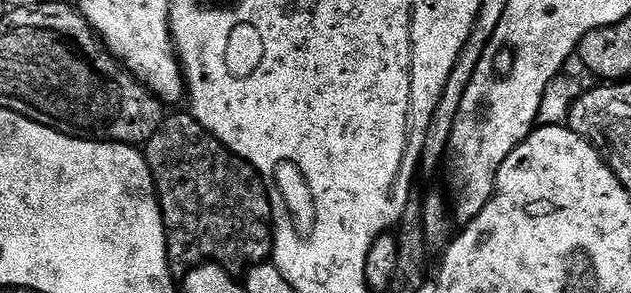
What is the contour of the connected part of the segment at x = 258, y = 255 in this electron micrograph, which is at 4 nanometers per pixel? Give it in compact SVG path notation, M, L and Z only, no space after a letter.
M184 112L184 114L169 113L165 117L164 122L158 128L158 132L154 132L154 136L146 144L146 157L152 179L156 185L156 198L160 202L160 211L164 217L164 235L168 241L168 266L171 268L173 275L183 276L189 270L203 264L221 266L223 270L229 272L237 272L236 270L244 272L251 266L269 261L272 252L272 205L268 199L268 186L265 179L256 173L256 169L249 162L245 162L237 154L229 152L209 130L202 128L202 124L198 124L198 120L188 112Z

